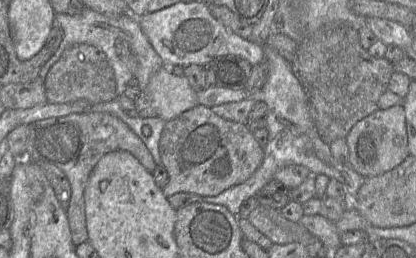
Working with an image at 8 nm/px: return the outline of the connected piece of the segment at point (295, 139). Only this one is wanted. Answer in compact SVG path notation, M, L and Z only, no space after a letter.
M269 46L264 47L264 55L268 75L262 89L257 93L257 100L262 100L267 105L268 142L263 148L263 162L245 182L215 196L202 196L202 202L223 205L233 215L238 216L242 203L254 197L261 188L275 179L281 168L289 165L302 165L308 168L312 175L323 174L336 179L343 185L351 200L357 195L366 178L354 171L350 165L336 160L329 145L321 140L310 114L308 97L293 73L291 63Z

